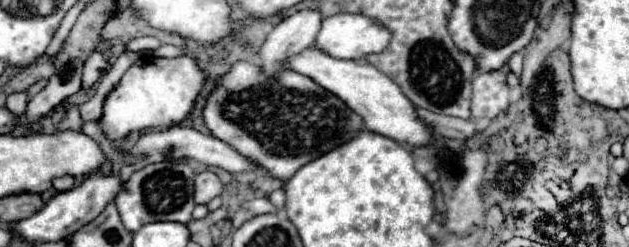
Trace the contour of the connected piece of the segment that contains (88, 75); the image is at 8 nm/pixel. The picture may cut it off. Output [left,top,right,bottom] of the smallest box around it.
[82,52,106,88]

